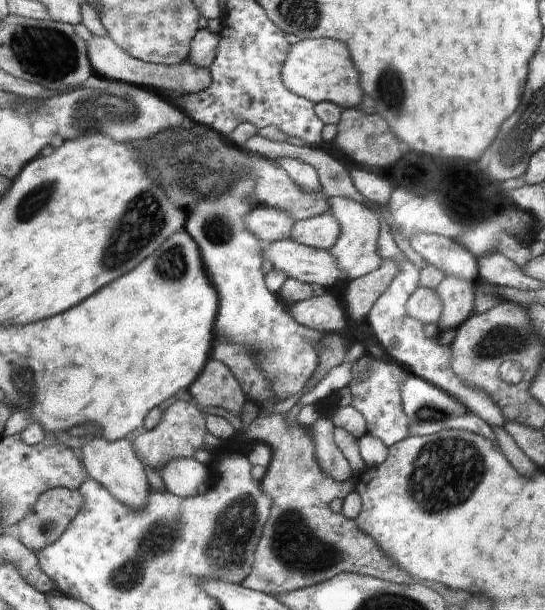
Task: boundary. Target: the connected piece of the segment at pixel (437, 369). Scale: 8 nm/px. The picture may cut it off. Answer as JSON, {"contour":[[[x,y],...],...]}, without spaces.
{"contour":[[[382,225],[380,236],[376,243],[378,243],[378,255],[382,257],[382,261],[394,259],[398,263],[396,277],[387,286],[386,292],[381,297],[378,297],[378,301],[374,303],[368,315],[368,322],[372,331],[374,331],[375,341],[384,349],[386,358],[391,359],[396,364],[400,364],[409,374],[424,379],[426,383],[438,387],[440,391],[446,391],[448,397],[452,395],[456,399],[456,403],[466,407],[466,411],[478,415],[480,421],[488,423],[492,429],[494,427],[504,429],[506,421],[502,417],[498,405],[492,399],[488,399],[490,395],[480,391],[480,389],[474,389],[474,387],[466,385],[462,379],[458,379],[452,367],[453,353],[450,351],[450,346],[441,345],[437,342],[437,338],[426,339],[422,323],[409,317],[408,302],[420,286],[421,271],[404,257],[401,249],[398,248],[396,241],[393,239],[393,233],[390,232],[388,225]]]}

